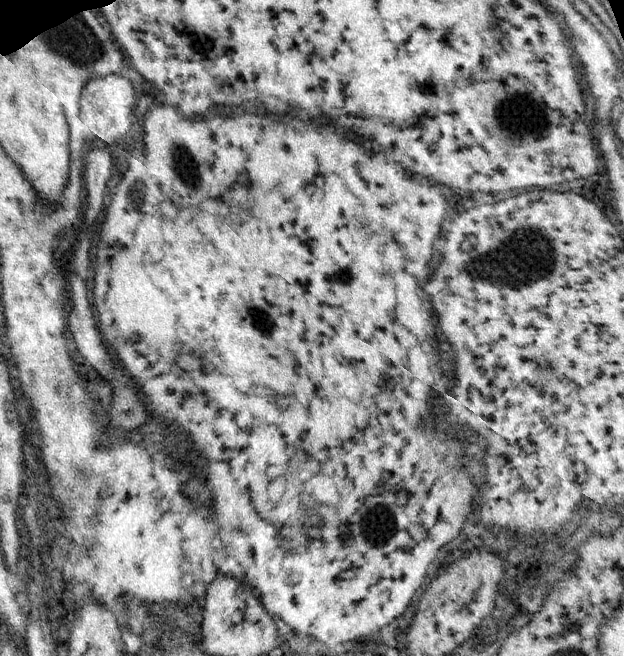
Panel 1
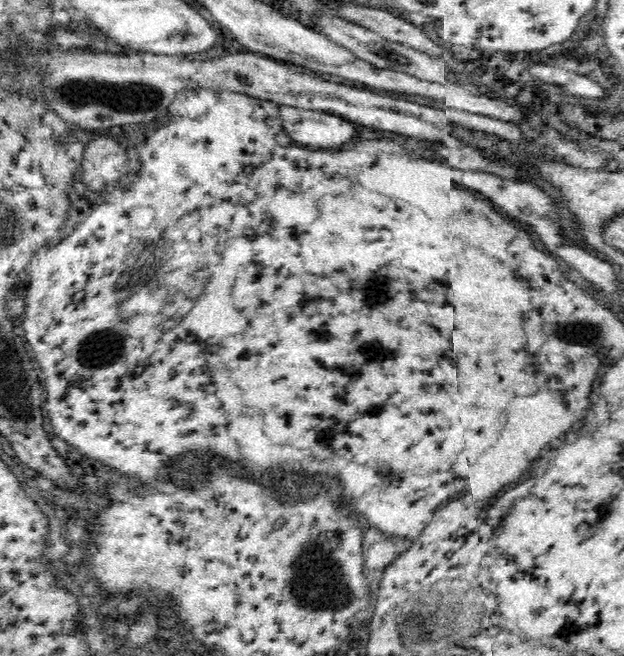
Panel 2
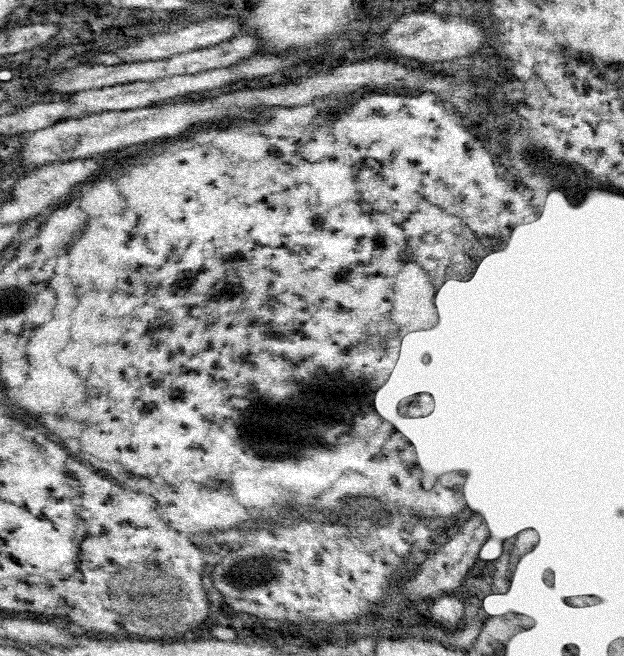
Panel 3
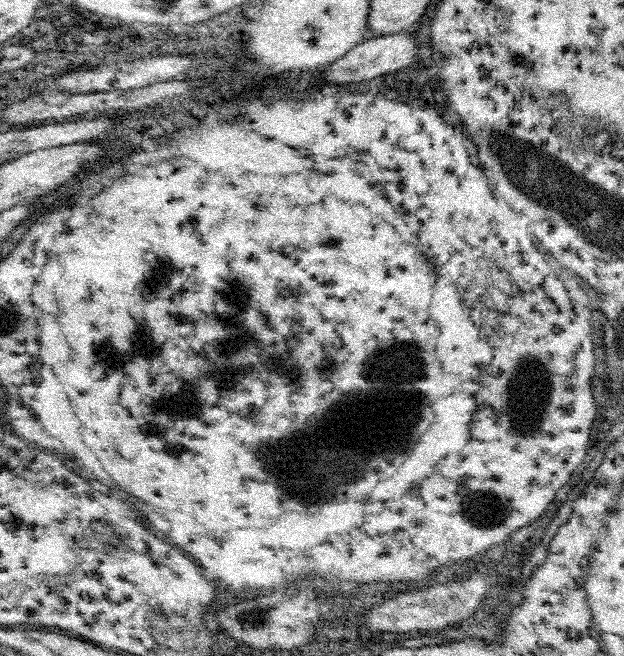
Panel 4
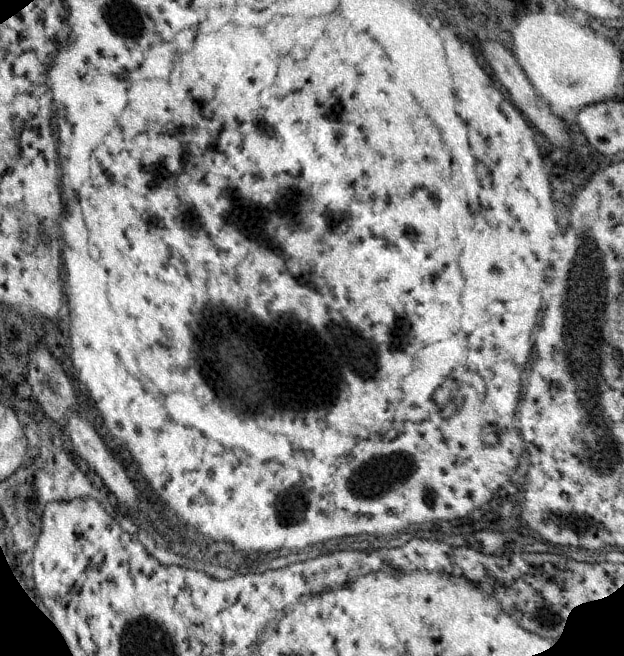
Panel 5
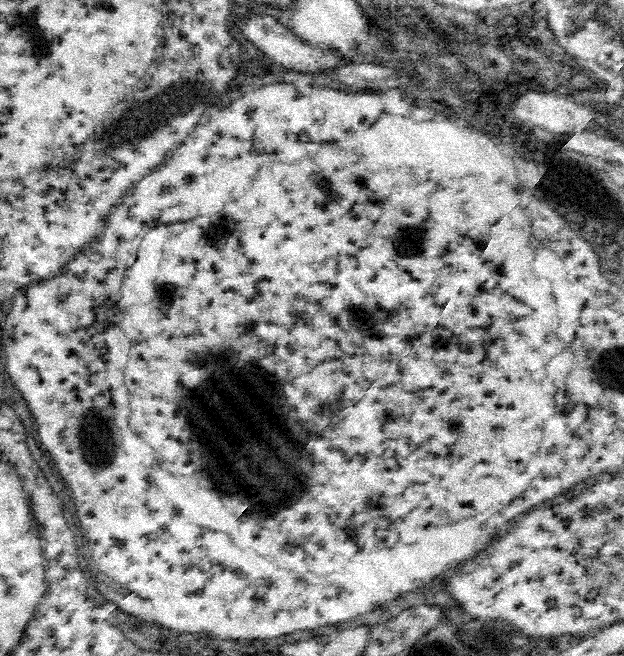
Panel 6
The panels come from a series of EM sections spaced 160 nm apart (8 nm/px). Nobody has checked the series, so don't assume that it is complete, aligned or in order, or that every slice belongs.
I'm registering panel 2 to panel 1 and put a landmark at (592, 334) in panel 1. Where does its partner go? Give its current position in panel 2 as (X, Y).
(214, 597)

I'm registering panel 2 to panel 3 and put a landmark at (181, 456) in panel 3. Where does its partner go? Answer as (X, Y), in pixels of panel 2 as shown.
(414, 464)

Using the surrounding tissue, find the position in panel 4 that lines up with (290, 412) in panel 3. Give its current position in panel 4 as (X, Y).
(319, 448)

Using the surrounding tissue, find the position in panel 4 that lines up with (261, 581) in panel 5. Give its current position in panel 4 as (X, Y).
(528, 580)

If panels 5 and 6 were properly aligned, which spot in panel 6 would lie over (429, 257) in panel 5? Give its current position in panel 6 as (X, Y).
(242, 242)

